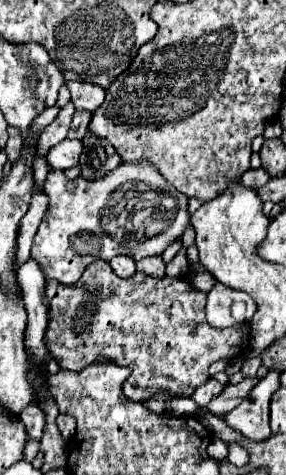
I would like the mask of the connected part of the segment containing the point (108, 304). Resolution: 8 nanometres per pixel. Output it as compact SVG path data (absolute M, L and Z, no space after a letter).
M94 261L94 265L84 269L84 275L74 285L48 281L46 297L50 303L50 319L44 341L60 367L68 371L82 371L88 363L102 363L104 359L130 367L132 375L124 385L124 395L132 401L146 401L158 389L166 389L176 397L190 397L198 385L208 381L208 367L214 361L240 359L250 345L250 337L244 337L244 331L236 331L236 327L214 329L206 323L206 293L190 289L184 277L164 275L158 279L146 273L134 273L134 277L122 279L114 275L108 261Z

